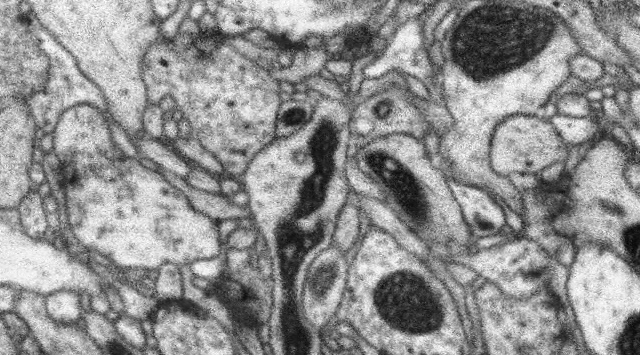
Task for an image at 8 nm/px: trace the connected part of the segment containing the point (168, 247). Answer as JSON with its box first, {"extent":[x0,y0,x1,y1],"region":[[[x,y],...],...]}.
{"extent":[53,104,223,272],"region":[[[79,104],[66,109],[61,114],[60,120],[54,129],[53,152],[58,156],[61,163],[62,183],[65,188],[65,211],[67,211],[72,232],[79,241],[80,251],[95,250],[104,257],[108,257],[110,261],[119,268],[143,268],[149,271],[155,270],[155,272],[161,268],[163,263],[175,263],[175,265],[180,267],[181,265],[191,264],[198,259],[217,257],[223,251],[223,242],[220,240],[220,231],[217,225],[219,221],[213,220],[209,215],[194,210],[183,192],[181,192],[179,188],[177,189],[169,184],[163,177],[162,172],[155,172],[149,168],[145,168],[139,162],[139,158],[125,155],[117,145],[114,144],[114,141],[111,139],[109,124],[96,107],[89,104]]]}

